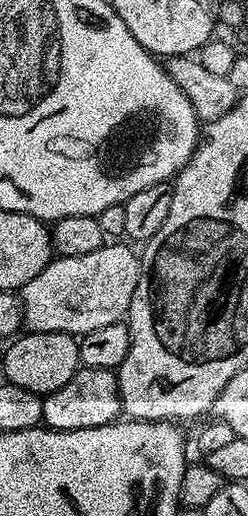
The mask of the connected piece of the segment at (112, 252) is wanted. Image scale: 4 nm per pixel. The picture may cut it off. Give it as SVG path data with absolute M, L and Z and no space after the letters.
M106 243L98 251L89 251L86 255L53 259L45 269L38 271L38 275L34 275L34 279L30 279L30 283L18 290L20 306L24 309L23 328L33 333L71 333L79 339L90 331L99 331L101 327L110 327L110 323L124 321L140 274L140 258L137 250L131 248L135 249L128 243Z

